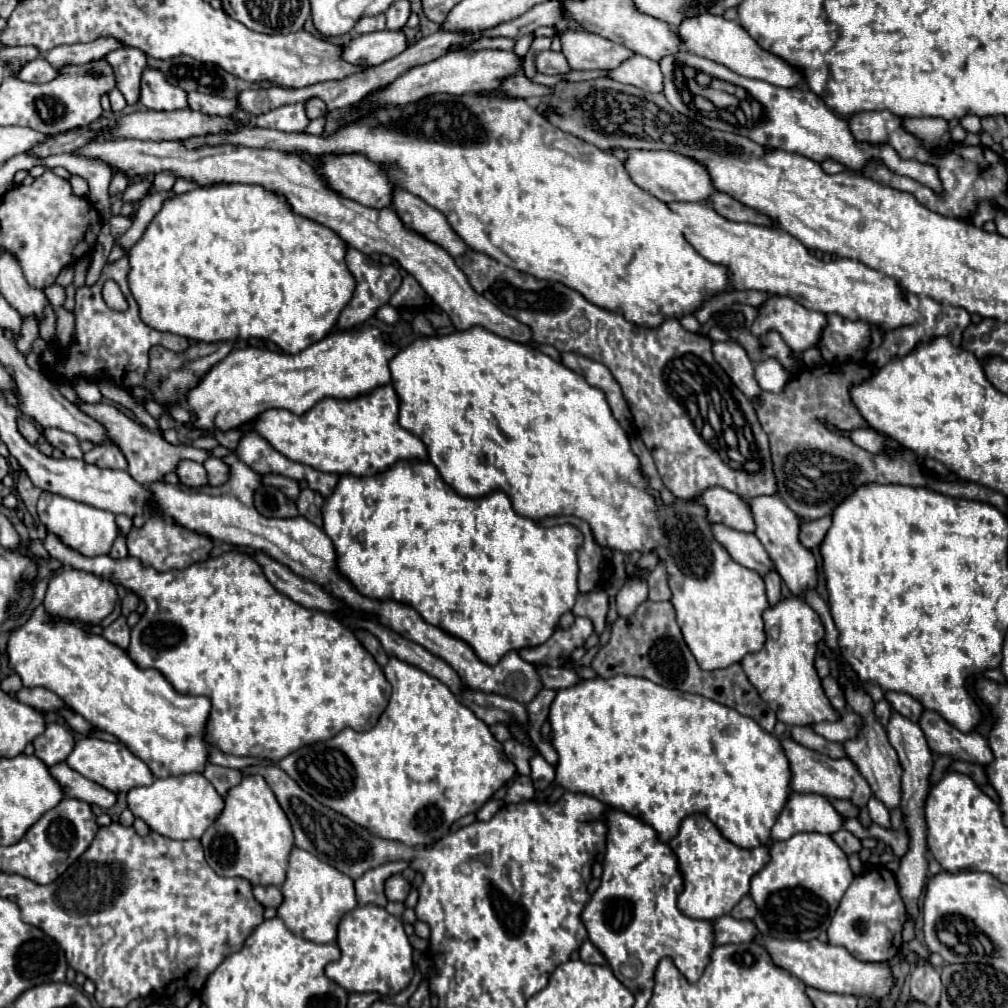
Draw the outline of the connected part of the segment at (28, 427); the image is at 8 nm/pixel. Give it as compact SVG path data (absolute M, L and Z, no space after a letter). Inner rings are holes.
M18 417L18 431L22 433L22 437L28 441L28 443L36 443L36 439L40 437L40 431L36 429L36 425L24 417Z

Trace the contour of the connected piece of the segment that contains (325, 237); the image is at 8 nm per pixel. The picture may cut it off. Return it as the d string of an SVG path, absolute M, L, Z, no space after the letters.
M228 183L228 185L216 185L216 187L196 187L192 191L164 199L162 209L148 223L142 237L132 245L132 249L128 251L128 261L130 261L128 285L140 307L140 319L156 331L168 331L168 333L176 333L176 335L182 335L194 341L204 341L204 343L230 341L230 339L266 339L266 341L276 343L286 353L298 353L332 331L332 327L336 325L338 313L346 307L346 303L352 297L356 283L350 271L346 269L344 255L346 255L346 243L334 231L330 231L328 227L312 219L294 215L280 195L274 195L262 189L260 185Z

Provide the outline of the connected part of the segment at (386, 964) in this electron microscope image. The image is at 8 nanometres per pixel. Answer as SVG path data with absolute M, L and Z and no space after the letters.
M370 903L358 905L356 909L344 913L338 923L336 943L342 951L342 957L326 965L326 977L342 985L346 991L396 995L410 983L414 975L412 945L408 943L402 921L390 915L384 907Z

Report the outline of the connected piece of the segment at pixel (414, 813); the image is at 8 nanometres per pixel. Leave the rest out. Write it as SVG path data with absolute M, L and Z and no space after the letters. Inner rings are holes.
M390 659L384 667L384 675L392 683L392 697L370 731L358 733L354 729L342 729L328 741L290 753L278 767L318 803L348 817L372 835L400 841L408 847L428 845L448 835L456 819L480 809L494 791L516 775L516 767L506 759L502 745L492 737L488 725L464 707L442 681L400 659Z

